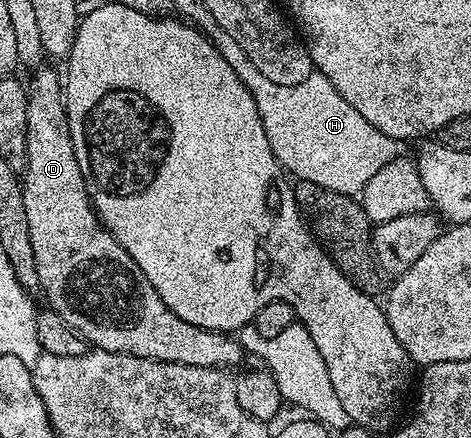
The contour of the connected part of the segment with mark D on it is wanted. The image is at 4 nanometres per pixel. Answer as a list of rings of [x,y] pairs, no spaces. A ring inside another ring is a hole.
[[[39,68],[33,71],[34,83],[29,83],[28,93],[28,152],[22,183],[24,216],[28,216],[28,235],[31,240],[35,268],[39,276],[38,285],[46,293],[49,309],[55,310],[74,331],[82,335],[91,347],[110,353],[126,353],[141,358],[151,358],[172,364],[189,366],[216,366],[231,368],[244,359],[242,345],[237,337],[226,332],[205,330],[193,326],[173,314],[160,300],[152,284],[140,272],[140,268],[128,256],[128,252],[115,240],[98,217],[94,203],[90,201],[80,164],[76,164],[77,152],[72,148],[70,125],[66,119],[64,86],[60,74],[54,70]]]

